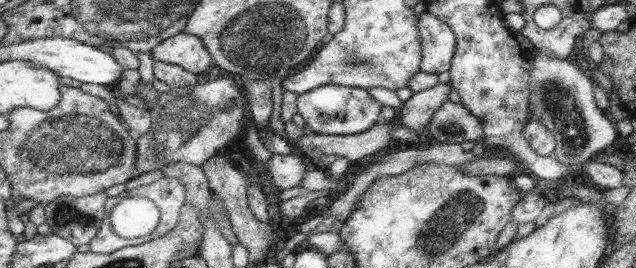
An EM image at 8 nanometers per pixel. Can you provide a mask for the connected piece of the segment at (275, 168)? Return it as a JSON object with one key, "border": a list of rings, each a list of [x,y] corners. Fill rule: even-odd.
{"border":[[[272,153],[264,168],[268,170],[271,183],[283,191],[291,189],[296,184],[301,186],[300,180],[306,172],[306,162],[301,153],[294,155]]]}

